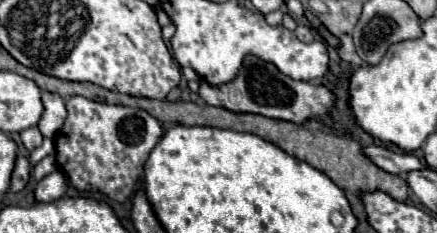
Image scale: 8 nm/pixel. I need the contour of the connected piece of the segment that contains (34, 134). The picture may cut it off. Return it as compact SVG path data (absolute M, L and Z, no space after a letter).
M33 126L33 128L27 128L27 130L21 132L21 142L23 142L23 146L25 146L27 150L35 150L37 146L41 146L43 136L41 136L39 128Z

